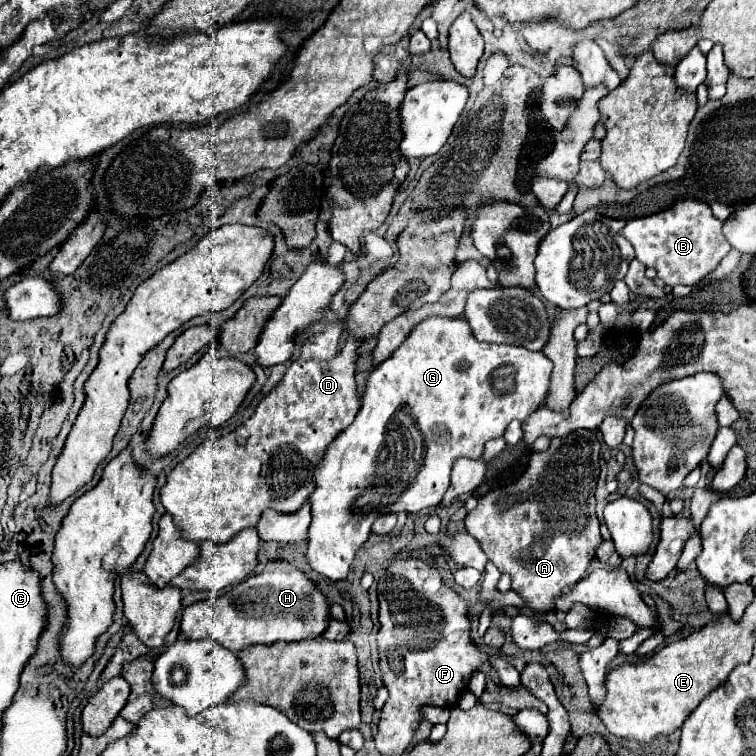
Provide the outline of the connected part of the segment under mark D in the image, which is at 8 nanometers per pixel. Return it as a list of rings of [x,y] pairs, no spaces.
[[[343,321],[339,323],[333,323],[325,329],[325,333],[319,333],[319,335],[313,335],[301,349],[301,357],[297,361],[291,363],[291,367],[287,369],[283,381],[257,405],[255,409],[255,415],[243,423],[241,427],[237,427],[235,431],[219,437],[219,439],[213,439],[213,441],[205,441],[203,445],[199,445],[187,459],[183,459],[181,463],[177,463],[173,467],[173,471],[167,475],[167,483],[165,483],[165,495],[163,495],[163,487],[161,487],[161,503],[165,507],[167,513],[173,515],[173,521],[177,523],[177,527],[181,529],[181,537],[187,539],[187,541],[195,541],[195,543],[201,543],[201,541],[213,541],[213,543],[227,543],[233,535],[237,535],[241,529],[247,529],[247,527],[255,527],[257,525],[257,519],[261,515],[263,509],[267,507],[273,507],[275,511],[281,511],[281,513],[293,513],[297,511],[309,497],[309,493],[313,491],[313,471],[317,467],[317,463],[323,459],[327,447],[333,443],[333,439],[347,427],[351,425],[351,421],[355,419],[357,415],[357,409],[359,409],[359,397],[357,397],[357,383],[355,383],[355,351],[357,351],[357,345],[359,341],[349,337],[345,347],[339,351],[339,337],[341,337],[341,331],[345,329]]]

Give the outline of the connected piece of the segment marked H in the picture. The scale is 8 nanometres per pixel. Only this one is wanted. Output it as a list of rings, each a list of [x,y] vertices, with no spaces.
[[[271,561],[261,575],[253,575],[219,597],[197,601],[183,611],[181,633],[187,639],[213,637],[237,653],[253,643],[317,639],[329,621],[329,605],[313,581],[287,561]]]

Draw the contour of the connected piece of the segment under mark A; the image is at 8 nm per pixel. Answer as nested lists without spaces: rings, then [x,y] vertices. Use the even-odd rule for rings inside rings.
[[[577,429],[571,435],[551,439],[547,451],[531,455],[527,471],[513,485],[489,491],[465,517],[465,527],[469,535],[479,541],[487,559],[493,561],[501,573],[511,575],[511,589],[519,593],[527,601],[527,607],[537,613],[551,611],[553,599],[561,595],[565,587],[573,587],[573,583],[581,581],[587,575],[595,549],[603,541],[595,515],[599,449],[601,443],[595,429]]]

